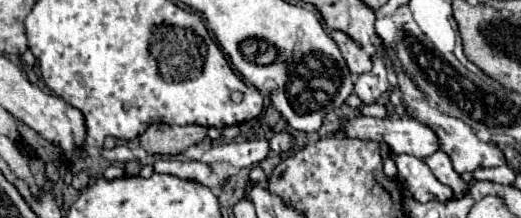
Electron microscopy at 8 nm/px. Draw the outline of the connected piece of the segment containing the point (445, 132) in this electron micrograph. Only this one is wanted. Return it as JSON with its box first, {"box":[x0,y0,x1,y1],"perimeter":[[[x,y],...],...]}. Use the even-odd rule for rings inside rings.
{"box":[397,70,505,174],"perimeter":[[[399,70],[397,72],[397,84],[399,84],[399,90],[403,92],[403,102],[405,102],[405,108],[407,108],[407,114],[411,114],[411,108],[417,110],[417,120],[431,126],[435,130],[435,134],[439,136],[439,142],[441,142],[441,150],[451,156],[451,162],[453,162],[453,168],[461,174],[461,172],[475,172],[477,168],[491,168],[491,166],[503,166],[505,164],[505,156],[501,152],[501,148],[493,142],[483,142],[477,138],[477,134],[471,130],[469,124],[465,124],[463,120],[459,118],[453,118],[453,116],[447,116],[443,114],[437,106],[431,106],[427,96],[413,84],[413,80],[403,72]]]}

